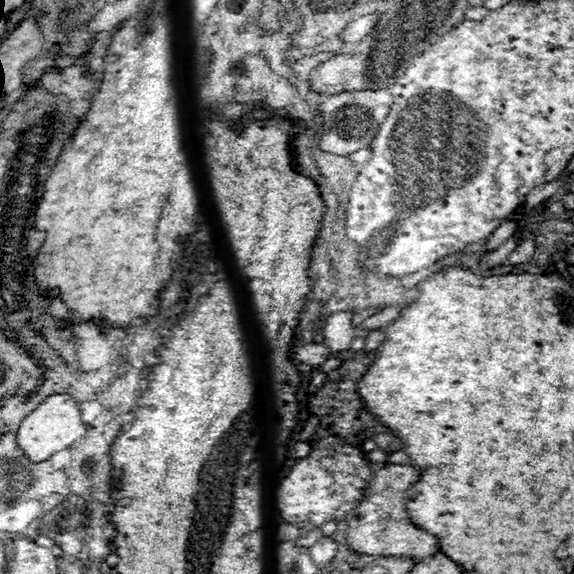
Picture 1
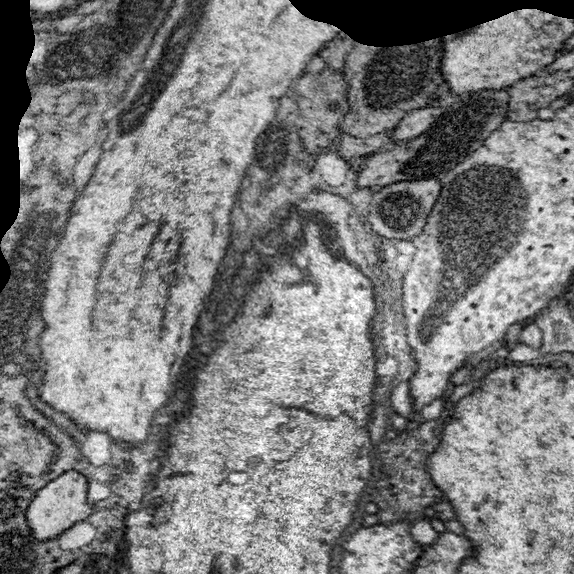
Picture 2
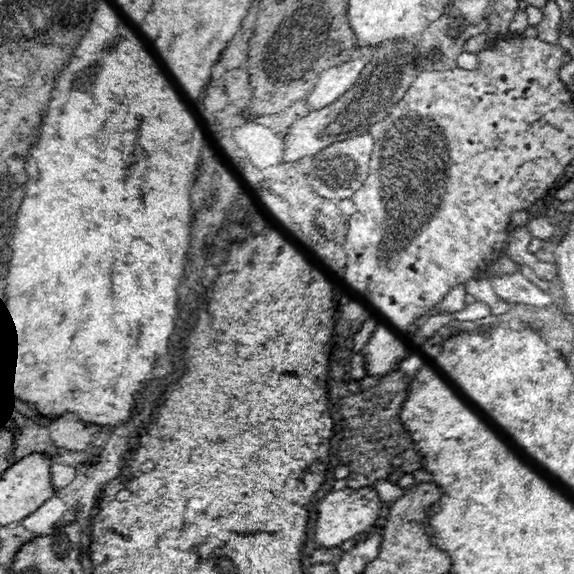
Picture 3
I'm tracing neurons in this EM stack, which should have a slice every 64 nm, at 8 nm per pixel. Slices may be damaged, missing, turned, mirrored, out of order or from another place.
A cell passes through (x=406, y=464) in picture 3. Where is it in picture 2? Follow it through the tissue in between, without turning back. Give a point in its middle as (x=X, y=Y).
(x=445, y=512)

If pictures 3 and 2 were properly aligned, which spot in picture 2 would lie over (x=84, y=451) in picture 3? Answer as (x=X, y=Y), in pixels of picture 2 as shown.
(x=115, y=476)

